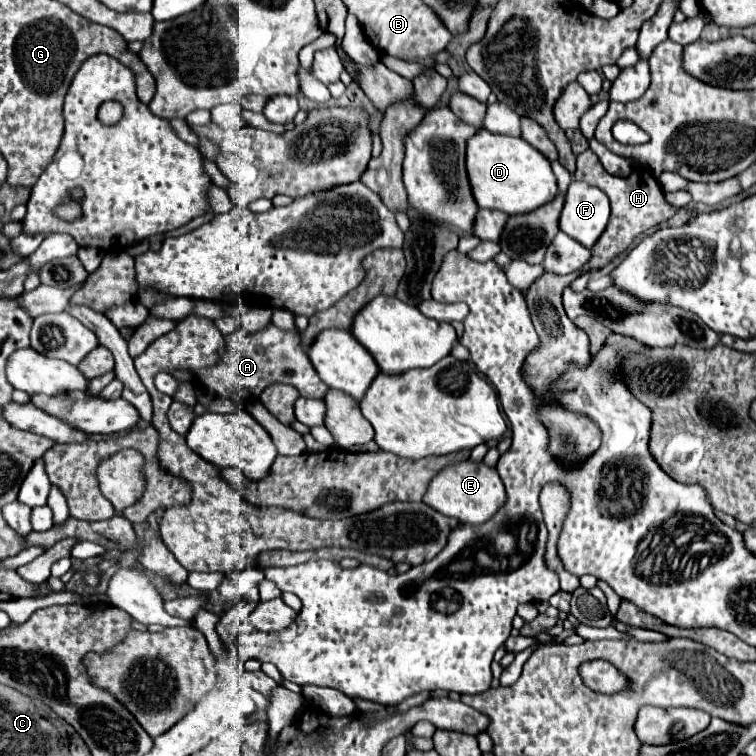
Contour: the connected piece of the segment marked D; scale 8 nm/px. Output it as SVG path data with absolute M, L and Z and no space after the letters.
M479 131L467 141L467 173L481 209L499 209L507 215L531 213L557 195L557 181L549 159L521 137Z

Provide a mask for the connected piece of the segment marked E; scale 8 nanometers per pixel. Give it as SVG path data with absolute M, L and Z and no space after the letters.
M465 461L461 465L451 465L443 469L437 477L433 477L423 501L431 505L435 511L447 517L455 517L461 523L481 525L483 521L489 521L501 509L501 505L507 501L505 495L507 495L505 485L493 467L487 467L485 463Z

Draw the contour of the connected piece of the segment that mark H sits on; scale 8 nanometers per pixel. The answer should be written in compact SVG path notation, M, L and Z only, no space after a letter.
M587 149L587 151L583 151L577 157L575 179L577 181L585 181L585 183L589 183L593 187L599 187L609 197L609 201L611 201L611 219L609 219L609 225L607 225L605 233L601 235L601 239L595 243L595 249L591 249L593 259L587 263L587 267L583 267L583 271L585 269L605 267L611 259L615 259L619 253L623 253L633 243L633 239L639 233L659 225L661 221L669 219L677 211L677 207L665 203L663 189L659 189L659 183L649 173L649 169L643 167L643 165L635 165L633 173L629 177L615 177L615 175L607 173L603 169L601 161L597 159L597 155L591 149Z

